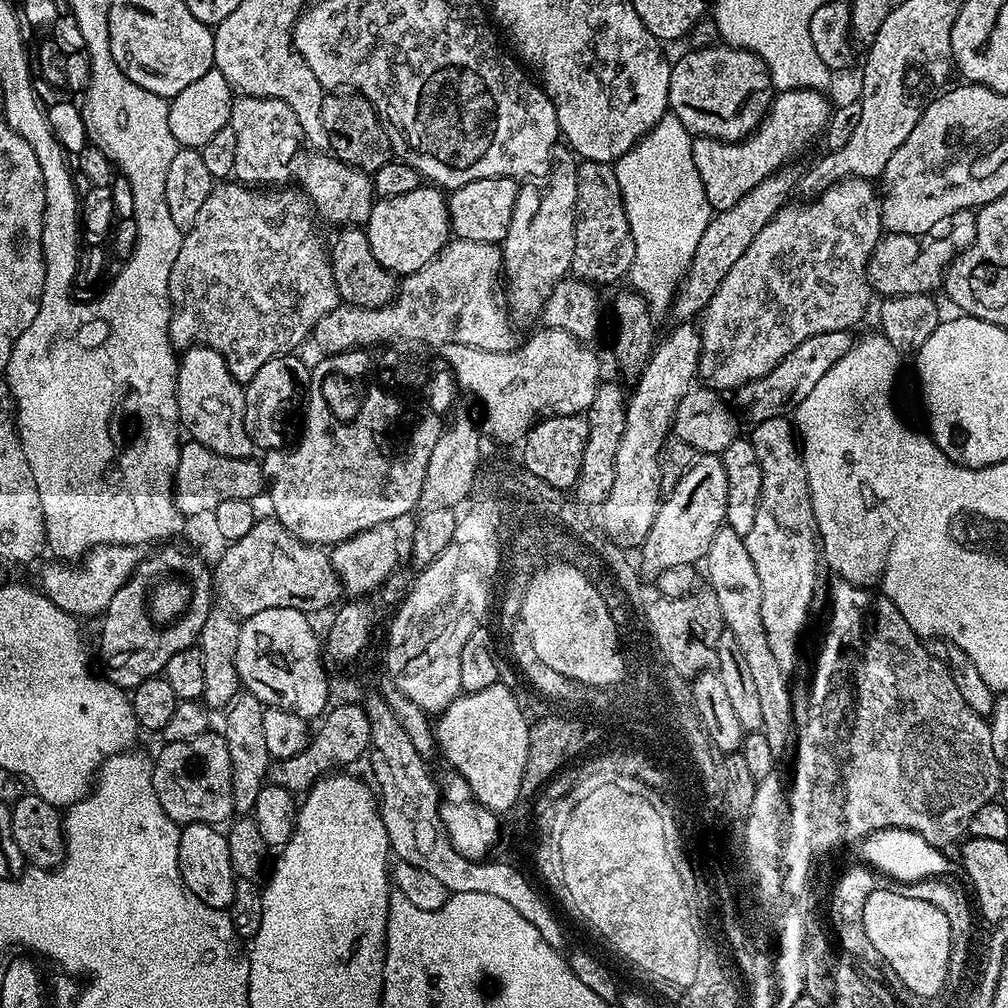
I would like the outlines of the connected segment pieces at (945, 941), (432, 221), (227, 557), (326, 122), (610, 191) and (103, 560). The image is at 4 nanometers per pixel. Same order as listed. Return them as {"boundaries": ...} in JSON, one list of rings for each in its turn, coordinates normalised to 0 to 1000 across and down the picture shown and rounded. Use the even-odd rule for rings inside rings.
{"boundaries":[[[[876,879],[870,880],[859,893],[855,906],[860,930],[867,935],[878,956],[887,958],[887,966],[907,986],[932,988],[940,976],[940,955],[944,945],[942,915],[931,899],[923,899],[915,891],[899,891],[899,887],[887,887]]],[[[418,185],[396,196],[374,197],[365,213],[363,229],[371,256],[375,256],[384,270],[404,272],[419,268],[419,264],[426,262],[446,237],[441,191],[433,185]]],[[[272,514],[265,515],[255,515],[253,522],[240,535],[229,537],[223,543],[226,545],[219,550],[214,563],[212,560],[209,564],[213,594],[238,613],[273,603],[287,603],[303,609],[311,609],[310,607],[317,607],[320,603],[327,602],[336,591],[339,591],[337,574],[329,561],[328,551],[320,543],[300,538]]],[[[324,92],[319,101],[319,123],[323,127],[328,152],[341,163],[371,173],[391,157],[386,133],[373,107],[356,92]]],[[[575,159],[571,165],[573,196],[569,224],[569,256],[566,273],[582,278],[588,284],[618,279],[629,260],[629,236],[621,216],[617,188],[613,185],[611,168],[607,163]]],[[[96,540],[78,558],[51,558],[40,563],[39,586],[71,611],[98,612],[109,601],[109,593],[131,572],[141,555],[134,540]]]]}

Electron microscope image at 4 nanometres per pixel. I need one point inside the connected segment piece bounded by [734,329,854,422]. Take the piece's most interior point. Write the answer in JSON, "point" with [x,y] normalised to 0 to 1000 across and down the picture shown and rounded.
{"point":[773,389]}

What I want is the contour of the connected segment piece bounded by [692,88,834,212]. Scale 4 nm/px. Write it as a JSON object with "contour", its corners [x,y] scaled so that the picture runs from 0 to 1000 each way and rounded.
{"contour":[[[790,87],[786,91],[771,90],[765,106],[762,107],[758,120],[753,127],[737,141],[723,141],[720,139],[705,139],[702,135],[691,135],[687,141],[688,153],[688,165],[692,165],[692,175],[696,177],[696,183],[700,188],[702,203],[710,210],[724,208],[724,204],[732,201],[737,194],[744,192],[752,181],[774,170],[783,162],[785,155],[804,146],[810,138],[818,134],[823,116],[827,110],[826,104],[821,104],[816,90],[808,87]]]}

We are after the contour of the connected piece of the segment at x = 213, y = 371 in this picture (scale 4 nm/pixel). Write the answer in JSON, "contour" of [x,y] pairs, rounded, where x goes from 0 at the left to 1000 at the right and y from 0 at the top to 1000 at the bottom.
{"contour":[[[191,343],[178,354],[173,400],[179,408],[182,428],[189,436],[224,454],[240,456],[251,451],[252,441],[244,431],[242,382],[230,374],[220,351],[210,345]]]}

